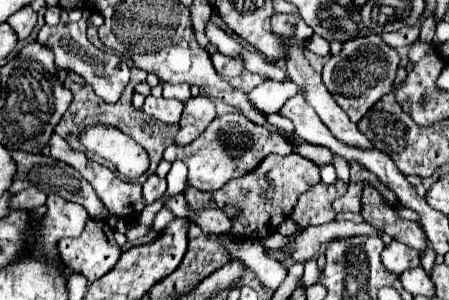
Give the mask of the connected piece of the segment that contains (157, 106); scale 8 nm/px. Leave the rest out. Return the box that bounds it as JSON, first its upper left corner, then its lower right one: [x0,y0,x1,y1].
[142,97,184,124]

